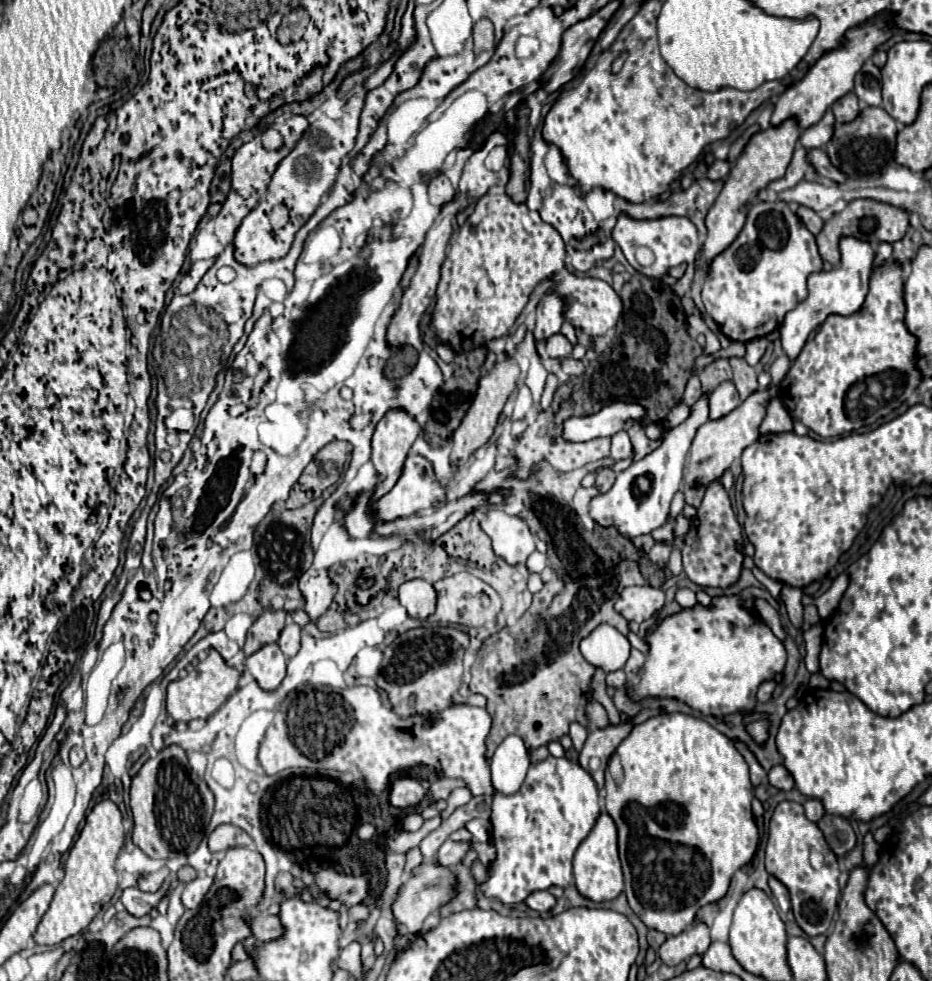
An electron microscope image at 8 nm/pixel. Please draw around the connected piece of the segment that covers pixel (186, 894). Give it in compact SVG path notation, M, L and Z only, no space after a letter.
M203 873L197 879L193 879L191 883L187 883L185 889L183 889L183 895L181 895L183 907L185 909L197 909L201 905L201 901L203 901L205 893L209 891L211 883L213 883L213 879L203 875Z

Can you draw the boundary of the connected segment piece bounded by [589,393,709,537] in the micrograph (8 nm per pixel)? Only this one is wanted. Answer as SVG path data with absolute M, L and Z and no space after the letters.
M703 393L697 403L691 407L689 417L669 429L661 441L661 445L651 451L649 455L645 455L641 461L631 463L625 471L621 471L617 475L615 485L603 493L597 495L591 501L591 517L593 521L597 521L603 527L615 525L615 529L623 535L623 537L639 537L645 533L651 533L653 529L661 527L669 515L669 505L673 495L679 491L681 479L683 479L683 465L685 465L685 457L689 453L691 441L695 437L697 427L701 427L705 421L709 419L709 393Z

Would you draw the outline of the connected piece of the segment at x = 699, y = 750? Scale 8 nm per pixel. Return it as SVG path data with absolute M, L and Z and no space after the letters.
M663 713L657 717L647 719L645 723L639 723L637 727L631 729L631 733L623 739L623 743L617 747L615 755L619 757L623 771L625 771L625 779L621 783L621 787L615 787L611 775L607 773L605 777L605 811L615 819L617 831L619 831L619 857L621 857L621 865L623 865L623 875L625 875L625 895L629 901L629 907L633 909L633 913L649 927L649 929L657 929L665 935L679 935L681 931L685 931L693 919L695 913L709 903L719 901L725 893L727 893L727 883L731 881L733 873L747 865L757 849L757 841L759 841L759 831L757 825L753 821L751 815L751 799L753 799L753 785L749 781L749 767L743 759L743 755L735 749L733 741L727 739L723 733L719 733L715 727L711 727L709 723L705 723L703 719L691 717L691 715L683 715L683 713Z

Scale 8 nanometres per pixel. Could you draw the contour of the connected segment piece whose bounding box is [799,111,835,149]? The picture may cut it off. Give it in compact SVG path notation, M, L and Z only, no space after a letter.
M827 111L819 123L815 123L813 127L807 127L801 133L799 141L803 143L805 149L827 145L827 141L833 137L833 123L835 123L835 117L831 111Z

